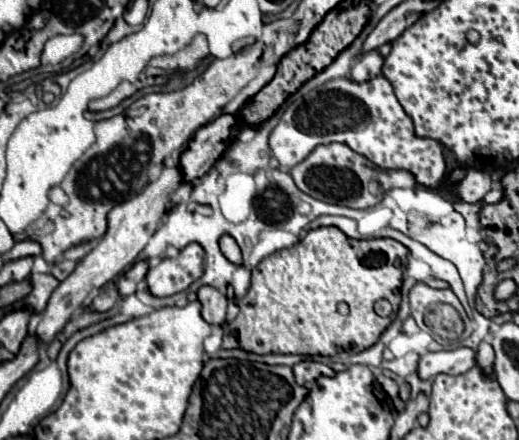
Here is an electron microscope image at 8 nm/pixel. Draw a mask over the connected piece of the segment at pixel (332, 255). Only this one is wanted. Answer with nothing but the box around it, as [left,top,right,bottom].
[223,227,407,357]

